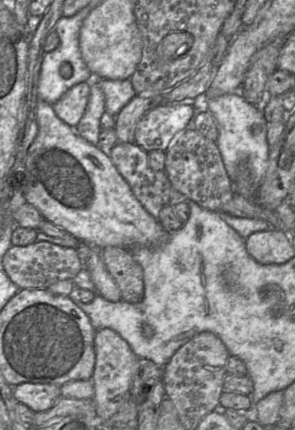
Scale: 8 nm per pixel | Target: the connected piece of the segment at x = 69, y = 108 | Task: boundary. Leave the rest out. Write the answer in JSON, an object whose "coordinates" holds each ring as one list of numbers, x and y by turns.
{"coordinates":[[90,81,71,87,52,105,57,117,70,127,76,128,86,110,90,89]]}

